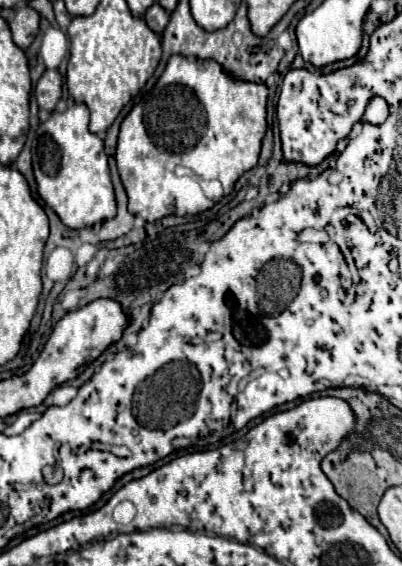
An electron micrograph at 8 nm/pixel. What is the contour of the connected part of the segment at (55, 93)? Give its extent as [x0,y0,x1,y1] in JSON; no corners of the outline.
[36,69,62,113]

